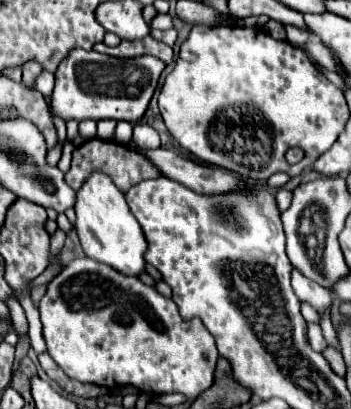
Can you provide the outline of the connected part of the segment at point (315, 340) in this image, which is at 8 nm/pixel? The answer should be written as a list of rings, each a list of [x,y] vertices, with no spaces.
[[[308,325],[308,339],[310,339],[310,345],[314,351],[324,351],[326,349],[326,341],[322,337],[322,329],[316,327],[316,325]]]

